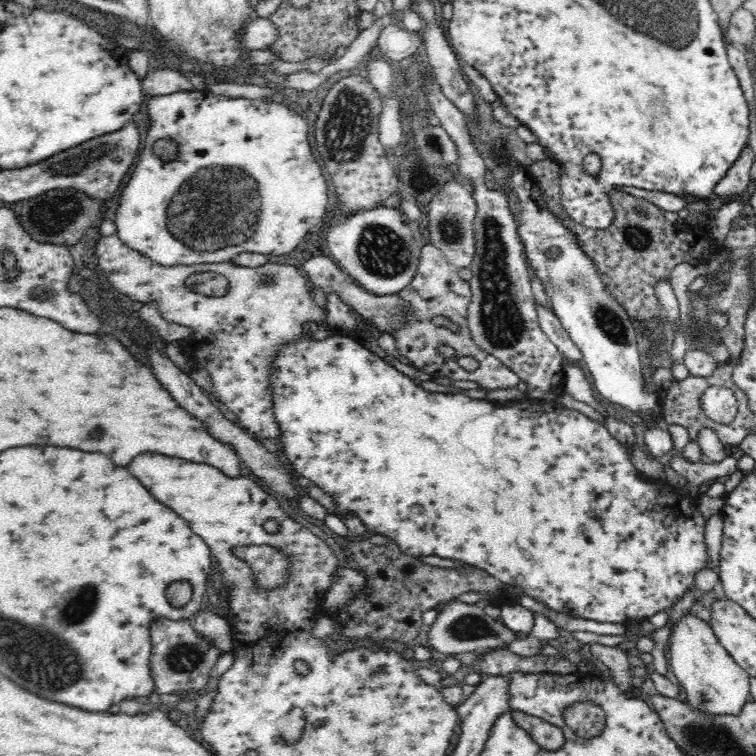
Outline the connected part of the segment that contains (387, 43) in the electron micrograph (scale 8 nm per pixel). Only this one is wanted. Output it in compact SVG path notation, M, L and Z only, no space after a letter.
M401 24L386 26L377 39L377 44L381 52L384 52L384 56L395 62L402 61L418 52L418 48L422 43L422 36L419 36L414 31L404 29Z

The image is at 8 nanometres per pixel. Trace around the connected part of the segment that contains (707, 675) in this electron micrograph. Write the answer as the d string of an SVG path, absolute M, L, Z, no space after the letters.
M690 612L668 624L668 668L684 688L687 702L706 714L740 714L750 696L750 675L720 645L712 627Z

